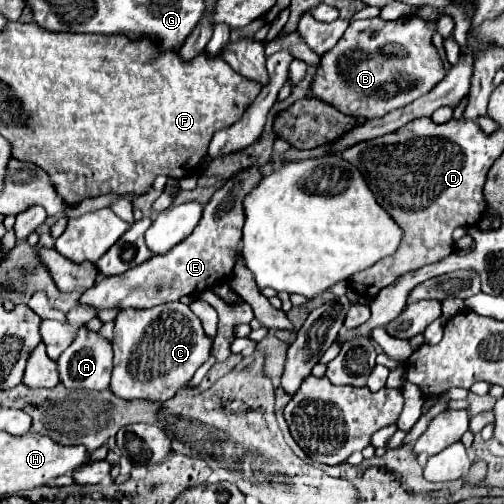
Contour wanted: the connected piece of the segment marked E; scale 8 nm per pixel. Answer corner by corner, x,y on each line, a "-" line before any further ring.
247,168
235,174
205,204
199,224
195,226
191,236
187,236
183,242
179,242
179,246
175,246
175,250
163,256
153,256
143,262
143,266
135,266
119,276
95,280
95,284
85,290
77,302
93,306
97,310
113,306
119,310
147,310
157,304
177,302
179,298
189,294
199,294
229,278
239,250
239,230
243,228
243,194
247,194
247,190
251,190
251,186
255,186
259,178
261,174
257,168

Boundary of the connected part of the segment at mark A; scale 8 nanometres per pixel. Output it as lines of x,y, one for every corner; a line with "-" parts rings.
81,328
73,344
59,356
57,360
59,370
59,382
67,390
85,388
85,390
105,390
109,386
111,370
113,370
113,354
111,354
111,342
101,338
97,332
87,332

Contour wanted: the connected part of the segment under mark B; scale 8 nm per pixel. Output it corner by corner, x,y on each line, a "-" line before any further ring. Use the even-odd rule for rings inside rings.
405,16
395,22
387,22
377,18
369,20
357,20
351,22
341,40
335,44
333,50
323,54
321,66
315,74
315,80
311,84
311,94
331,106
335,106
339,112
355,118
379,118
391,110
397,110
401,106
411,104
421,94
427,94
437,82
445,78
443,60
439,56
437,46
433,44
435,28
431,28
425,20
419,16

